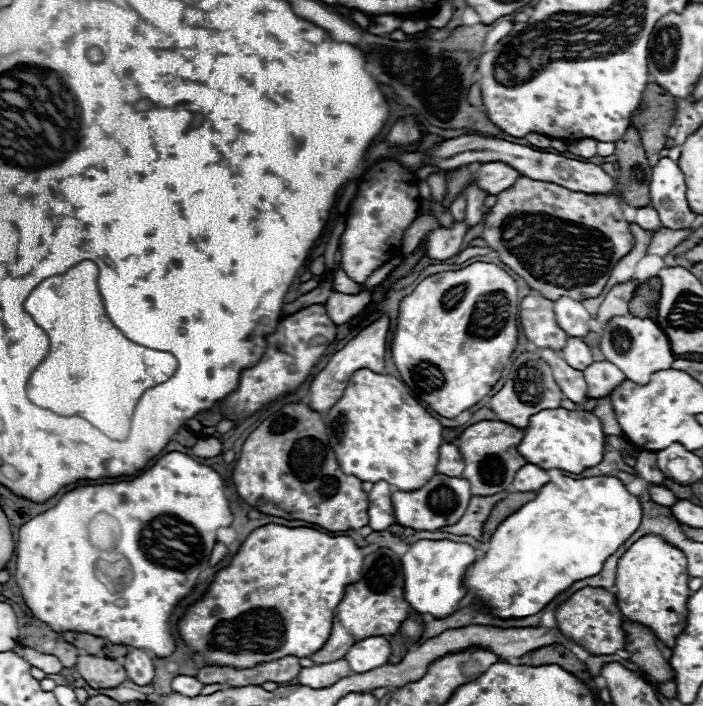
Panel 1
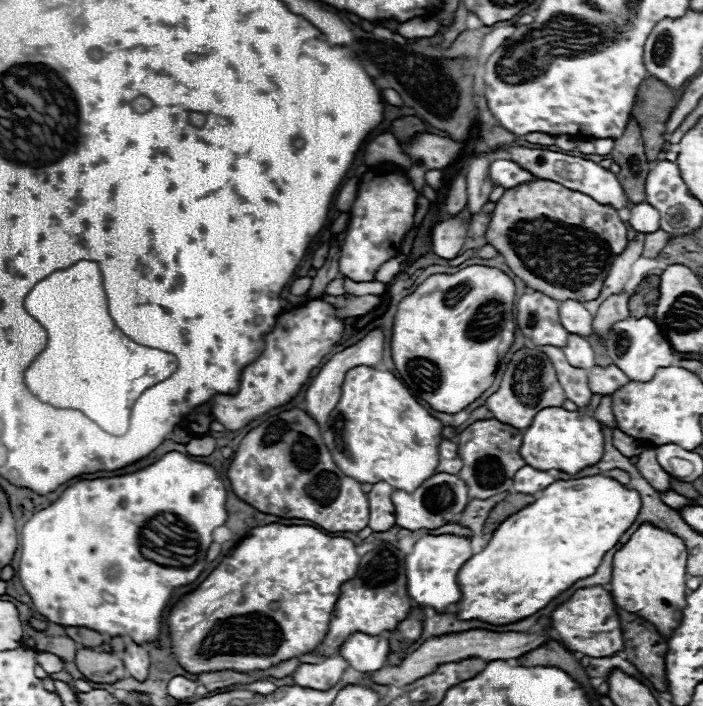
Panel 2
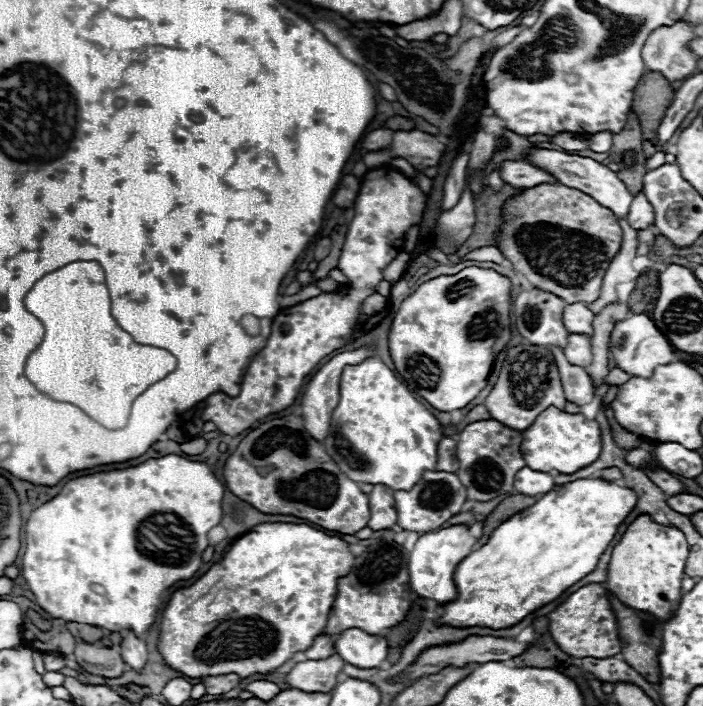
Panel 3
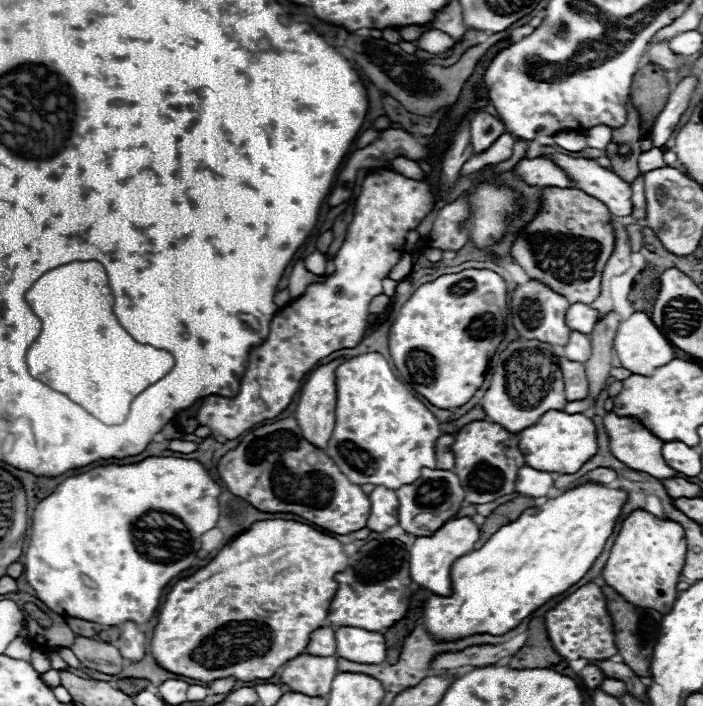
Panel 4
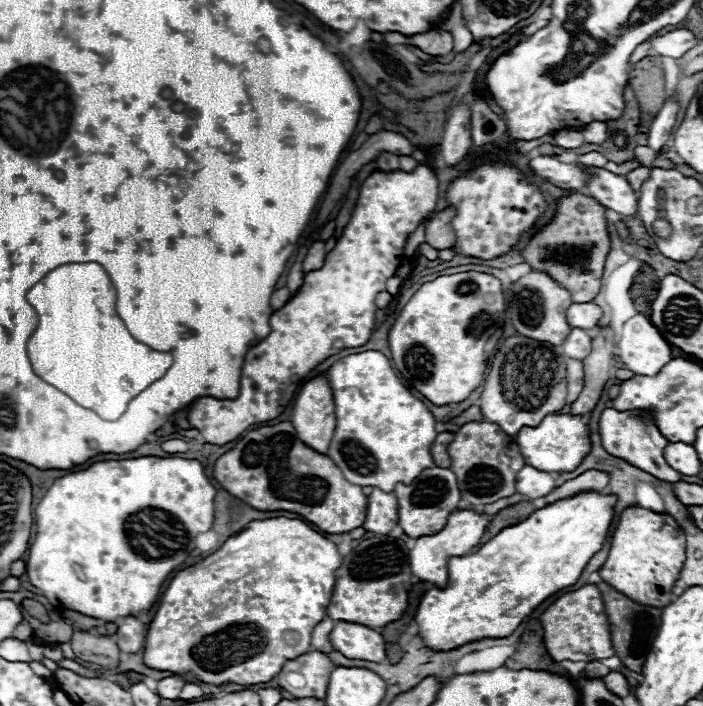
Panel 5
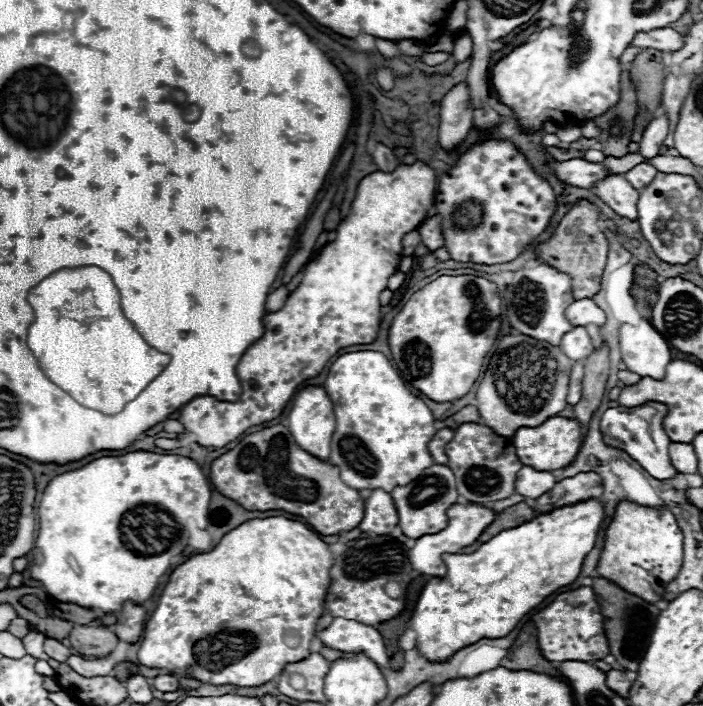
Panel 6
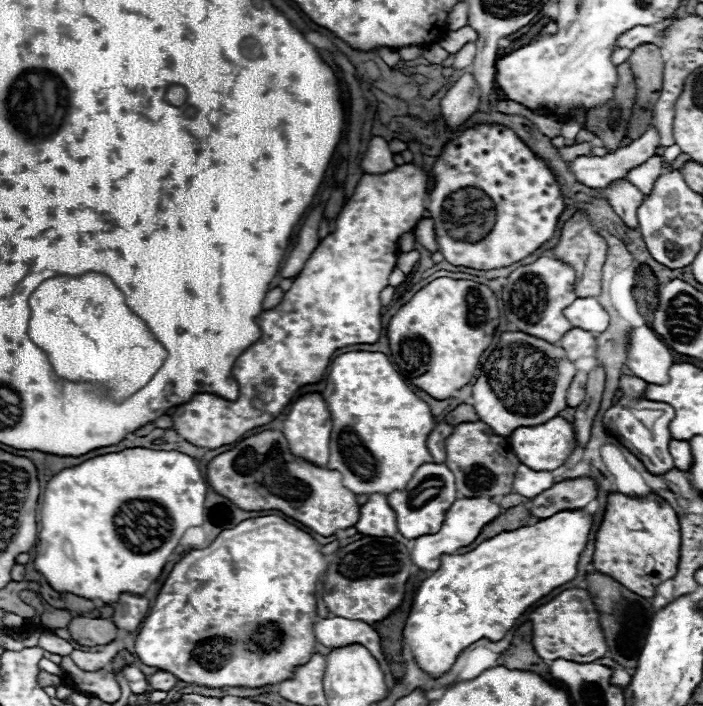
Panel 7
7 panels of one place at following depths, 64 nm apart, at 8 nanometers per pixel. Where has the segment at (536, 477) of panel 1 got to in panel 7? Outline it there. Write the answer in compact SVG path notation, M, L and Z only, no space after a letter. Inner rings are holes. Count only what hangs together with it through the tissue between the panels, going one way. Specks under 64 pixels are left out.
M520 464L514 474L514 492L526 498L534 498L536 494L540 494L540 490L548 490L548 486L552 484L554 484L554 478L550 472L544 472L544 470L538 472L524 464Z

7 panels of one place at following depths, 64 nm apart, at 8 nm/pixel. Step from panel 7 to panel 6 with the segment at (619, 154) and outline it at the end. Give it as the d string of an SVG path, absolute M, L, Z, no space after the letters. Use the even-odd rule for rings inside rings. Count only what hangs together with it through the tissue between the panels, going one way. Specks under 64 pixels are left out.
M666 116L654 118L654 120L648 124L648 128L644 130L642 140L638 142L638 152L636 152L636 154L640 154L640 156L646 158L646 160L658 156L666 134L668 134L668 120L666 120ZM572 158L566 162L558 162L558 164L552 162L550 168L560 180L578 188L592 188L596 182L612 174L612 170L604 166L604 162L588 162L584 158Z

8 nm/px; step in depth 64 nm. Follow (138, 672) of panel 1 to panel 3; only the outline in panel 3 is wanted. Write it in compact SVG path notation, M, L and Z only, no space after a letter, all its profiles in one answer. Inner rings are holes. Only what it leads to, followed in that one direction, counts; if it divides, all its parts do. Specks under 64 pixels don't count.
M132 630L124 632L124 638L122 638L122 644L120 644L118 652L124 658L124 662L134 670L142 670L146 660L148 660L148 650L146 650L144 640L138 638Z

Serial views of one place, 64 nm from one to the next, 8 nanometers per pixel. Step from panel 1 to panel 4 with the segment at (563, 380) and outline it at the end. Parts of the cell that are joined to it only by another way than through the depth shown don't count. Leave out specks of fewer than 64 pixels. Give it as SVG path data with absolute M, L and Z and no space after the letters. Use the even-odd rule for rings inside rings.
M560 358L560 368L564 374L564 388L566 388L566 400L582 400L588 394L588 378L584 372L584 364L572 362L568 358Z

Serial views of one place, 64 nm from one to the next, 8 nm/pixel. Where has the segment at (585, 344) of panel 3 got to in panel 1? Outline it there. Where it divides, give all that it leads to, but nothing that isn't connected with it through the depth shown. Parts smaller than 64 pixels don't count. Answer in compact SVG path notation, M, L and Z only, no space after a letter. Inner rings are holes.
M572 336L566 340L566 346L562 348L562 356L576 370L586 370L594 362L590 346L584 344L580 338L572 338Z

